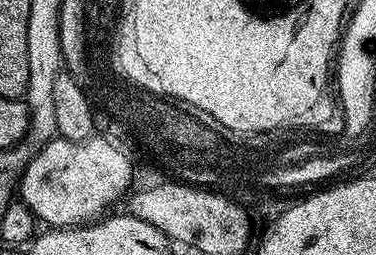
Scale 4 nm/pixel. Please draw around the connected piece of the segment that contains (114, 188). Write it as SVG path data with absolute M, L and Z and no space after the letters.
M54 136L40 147L41 150L30 157L25 171L19 175L19 201L32 212L36 221L49 228L62 226L80 226L90 220L102 217L110 208L122 201L130 193L133 182L133 166L129 158L120 150L116 141L102 136L90 136L84 142L72 142L60 136Z

